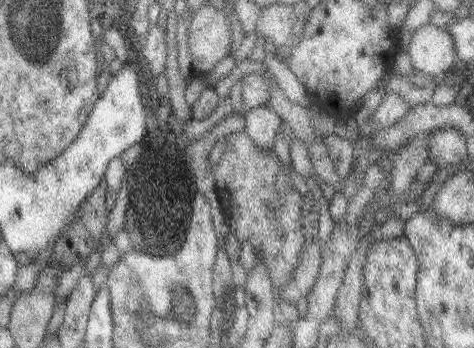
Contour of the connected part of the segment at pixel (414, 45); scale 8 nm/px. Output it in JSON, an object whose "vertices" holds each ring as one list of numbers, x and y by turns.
{"vertices":[[423,25,411,32,406,54,409,56,411,67,423,76,431,76,437,81,446,79,457,59,453,54,453,40,446,29,433,25]]}

